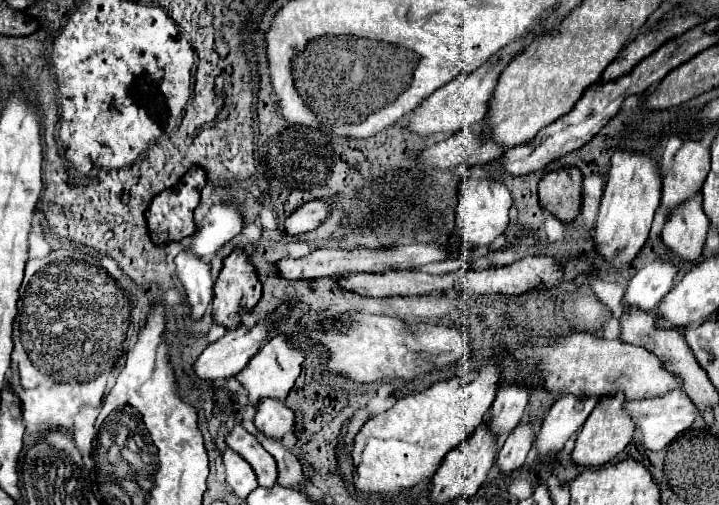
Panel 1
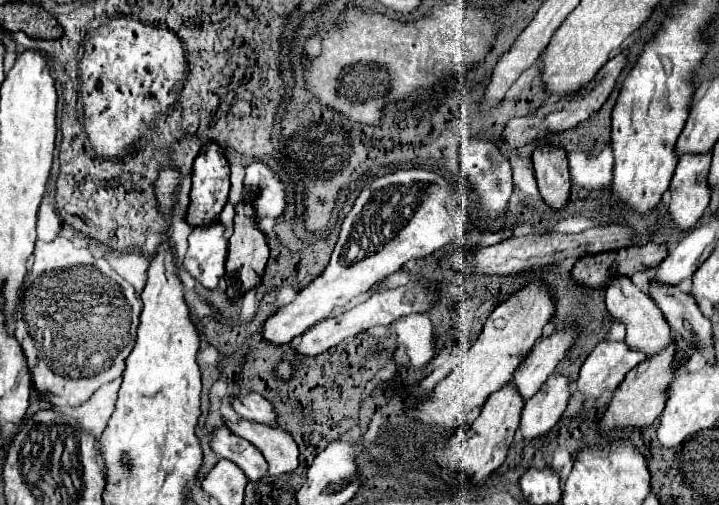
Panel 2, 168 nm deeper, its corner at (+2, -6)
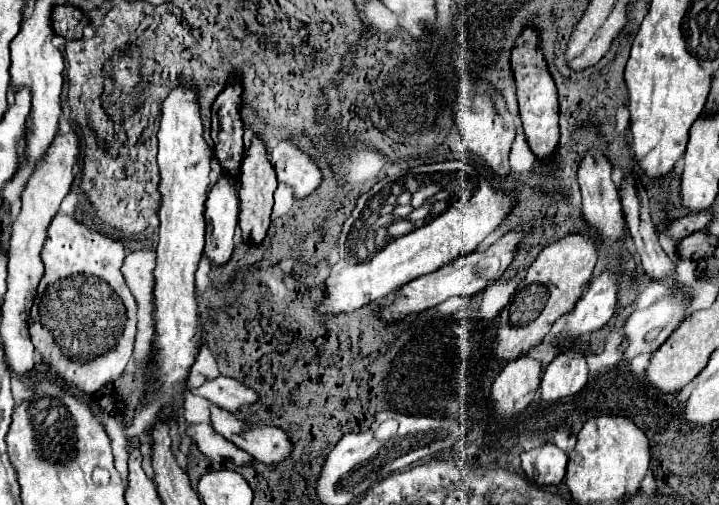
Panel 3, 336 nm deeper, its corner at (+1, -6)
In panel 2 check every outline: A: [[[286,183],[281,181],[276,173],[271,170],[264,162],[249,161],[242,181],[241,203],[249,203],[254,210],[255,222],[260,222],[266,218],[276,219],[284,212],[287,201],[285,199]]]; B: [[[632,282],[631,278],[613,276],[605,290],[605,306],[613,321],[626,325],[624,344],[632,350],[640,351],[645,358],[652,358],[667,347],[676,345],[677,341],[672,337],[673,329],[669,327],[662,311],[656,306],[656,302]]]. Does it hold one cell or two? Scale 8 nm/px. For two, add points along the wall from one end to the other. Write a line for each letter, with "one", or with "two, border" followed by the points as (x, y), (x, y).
A: one
B: one

